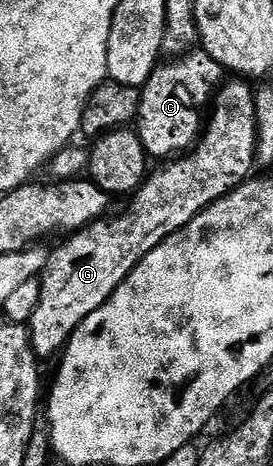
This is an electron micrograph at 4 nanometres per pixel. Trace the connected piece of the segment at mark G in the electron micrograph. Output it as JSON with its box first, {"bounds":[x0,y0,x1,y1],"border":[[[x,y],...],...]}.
{"bounds":[27,78,257,360],"border":[[[244,78],[230,80],[218,90],[211,104],[207,126],[188,154],[162,162],[158,171],[150,170],[140,189],[134,191],[128,200],[129,208],[118,219],[109,217],[88,223],[82,231],[72,232],[66,243],[50,250],[47,265],[39,276],[39,303],[27,324],[34,355],[42,360],[53,354],[56,356],[69,342],[77,326],[112,297],[131,269],[135,269],[151,249],[183,229],[200,211],[254,174],[257,97],[254,88],[249,88],[250,84]]]}

